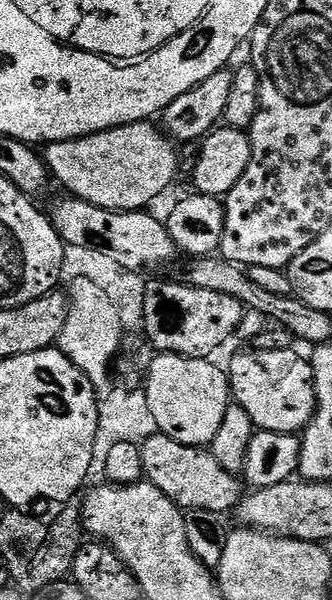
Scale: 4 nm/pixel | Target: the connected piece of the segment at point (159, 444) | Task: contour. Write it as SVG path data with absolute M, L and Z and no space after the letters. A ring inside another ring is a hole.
M157 433L142 444L141 455L144 479L153 483L158 489L162 489L162 493L166 493L166 497L170 497L170 501L174 501L176 506L185 512L206 509L207 511L232 513L235 512L236 506L240 504L240 500L246 494L245 484L237 476L226 473L226 469L222 469L222 465L212 456L211 450L182 445L170 437Z

